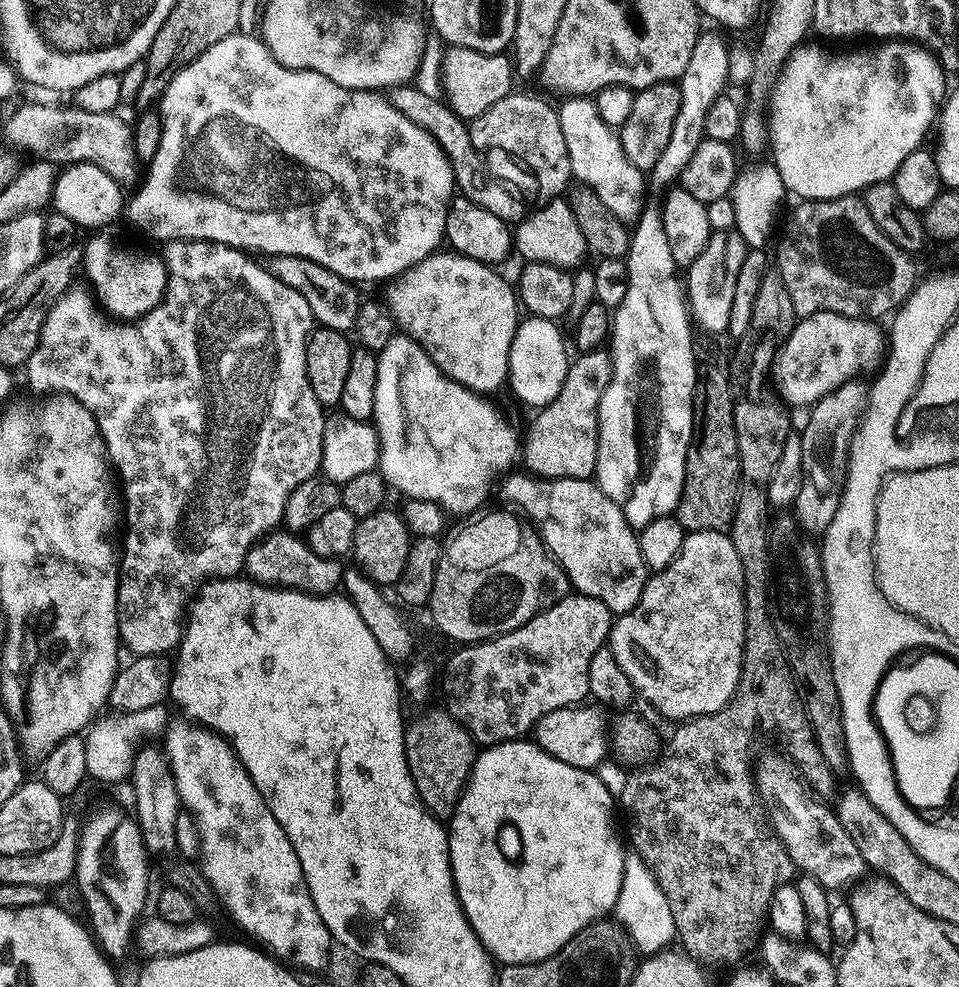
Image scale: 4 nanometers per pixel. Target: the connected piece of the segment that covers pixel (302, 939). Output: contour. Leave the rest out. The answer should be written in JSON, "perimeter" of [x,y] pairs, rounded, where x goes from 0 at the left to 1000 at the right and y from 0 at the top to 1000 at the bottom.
{"perimeter":[[[196,727],[191,728],[175,729],[169,742],[169,761],[184,793],[188,814],[203,830],[209,846],[209,863],[221,863],[221,879],[238,879],[238,883],[242,883],[242,892],[250,896],[250,900],[236,908],[239,926],[246,928],[247,934],[261,947],[281,956],[277,958],[285,966],[304,965],[306,971],[317,981],[341,982],[344,958],[348,953],[340,934],[336,934],[332,926],[332,918],[327,918],[327,910],[323,910],[311,865],[307,865],[307,857],[302,857],[298,841],[294,841],[294,837],[290,837],[290,829],[282,825],[282,817],[277,817],[269,796],[265,796],[241,753],[221,738]]]}

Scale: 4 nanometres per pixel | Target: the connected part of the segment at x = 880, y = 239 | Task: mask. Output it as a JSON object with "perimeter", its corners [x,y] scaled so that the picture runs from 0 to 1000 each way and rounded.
{"perimeter":[[[896,198],[875,199],[869,203],[834,203],[831,208],[818,231],[809,259],[807,255],[807,276],[819,287],[831,321],[844,320],[845,314],[852,312],[855,316],[855,310],[863,310],[863,316],[874,318],[874,314],[878,314],[878,320],[918,322],[913,320],[933,317],[951,299],[957,287],[952,260],[916,233],[916,225],[907,221],[907,213],[903,213]]]}

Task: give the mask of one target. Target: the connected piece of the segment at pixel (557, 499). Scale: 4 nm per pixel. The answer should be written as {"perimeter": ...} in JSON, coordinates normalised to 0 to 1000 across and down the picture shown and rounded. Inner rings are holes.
{"perimeter":[[[531,481],[525,487],[526,503],[543,511],[559,527],[571,519],[565,546],[592,583],[593,593],[606,604],[624,606],[640,622],[657,619],[667,608],[678,578],[672,571],[664,540],[651,524],[651,518],[616,485],[577,486],[570,491],[570,507],[568,487],[545,481]]]}

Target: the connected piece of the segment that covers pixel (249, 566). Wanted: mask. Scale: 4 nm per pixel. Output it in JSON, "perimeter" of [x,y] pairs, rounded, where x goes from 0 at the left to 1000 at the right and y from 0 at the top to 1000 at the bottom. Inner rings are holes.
{"perimeter":[[[288,537],[276,542],[259,559],[257,568],[257,578],[263,583],[266,591],[283,594],[288,598],[320,600],[327,604],[349,601],[356,595],[357,574],[355,573],[357,573],[355,567],[341,567],[327,561],[312,542],[299,537]]]}

